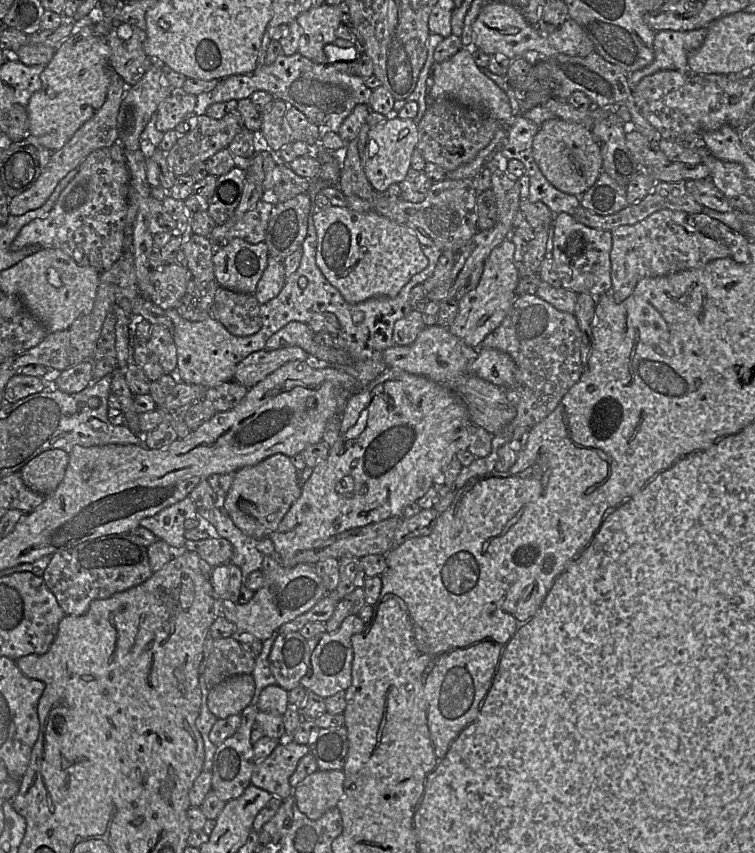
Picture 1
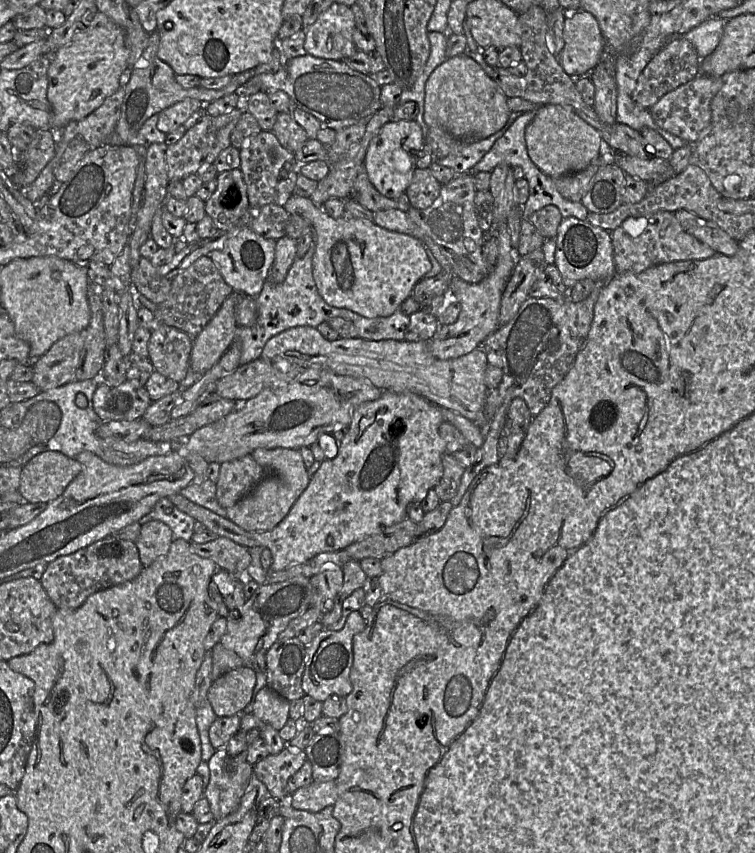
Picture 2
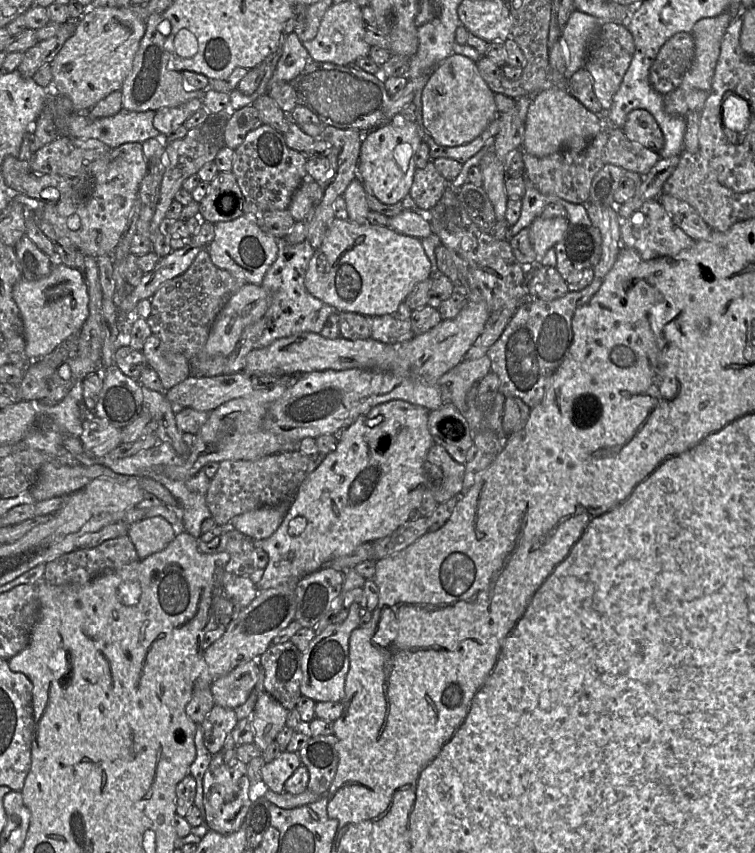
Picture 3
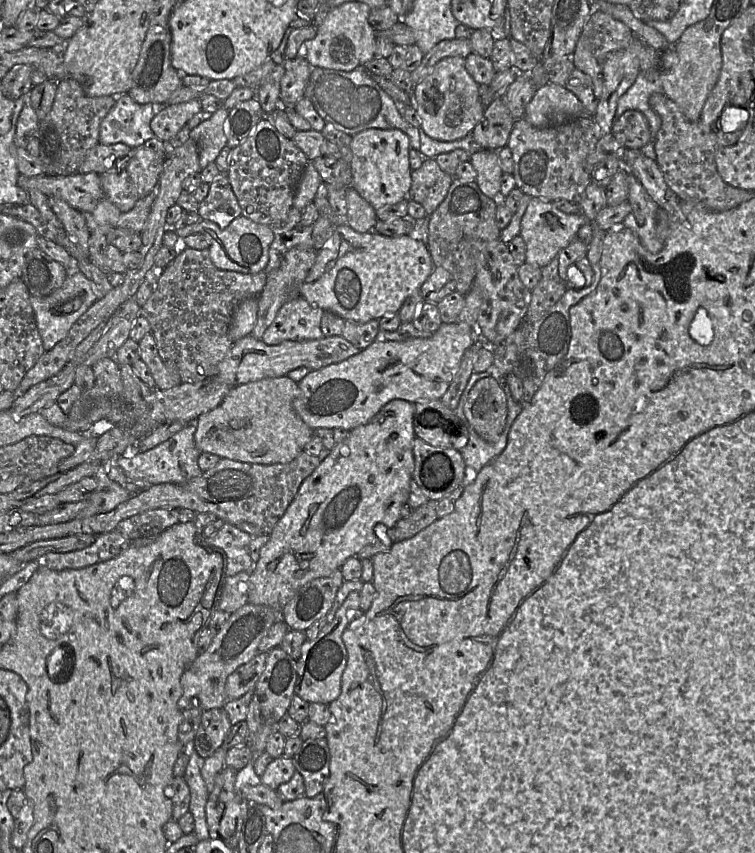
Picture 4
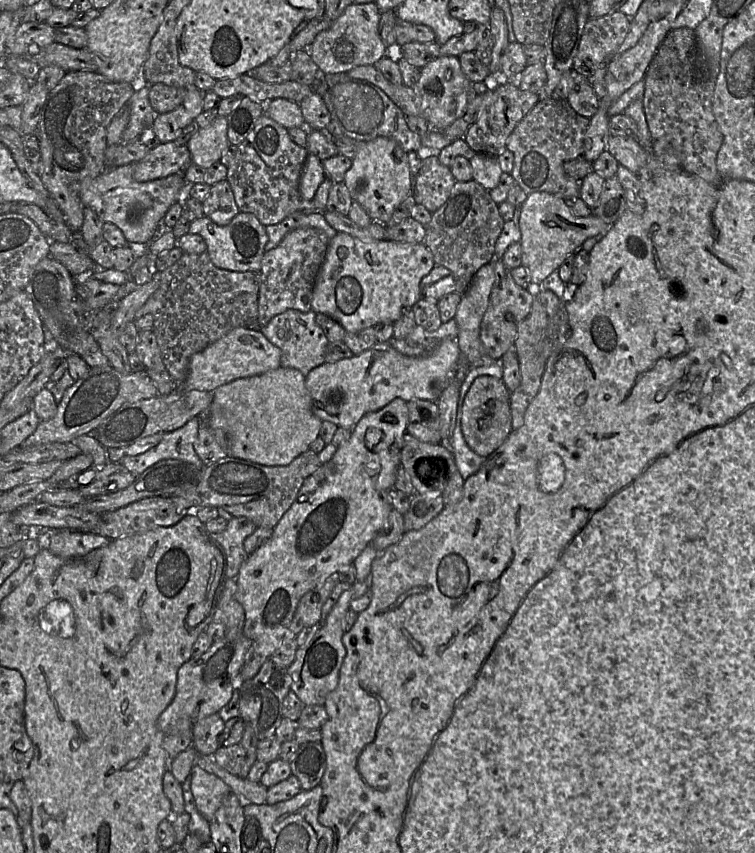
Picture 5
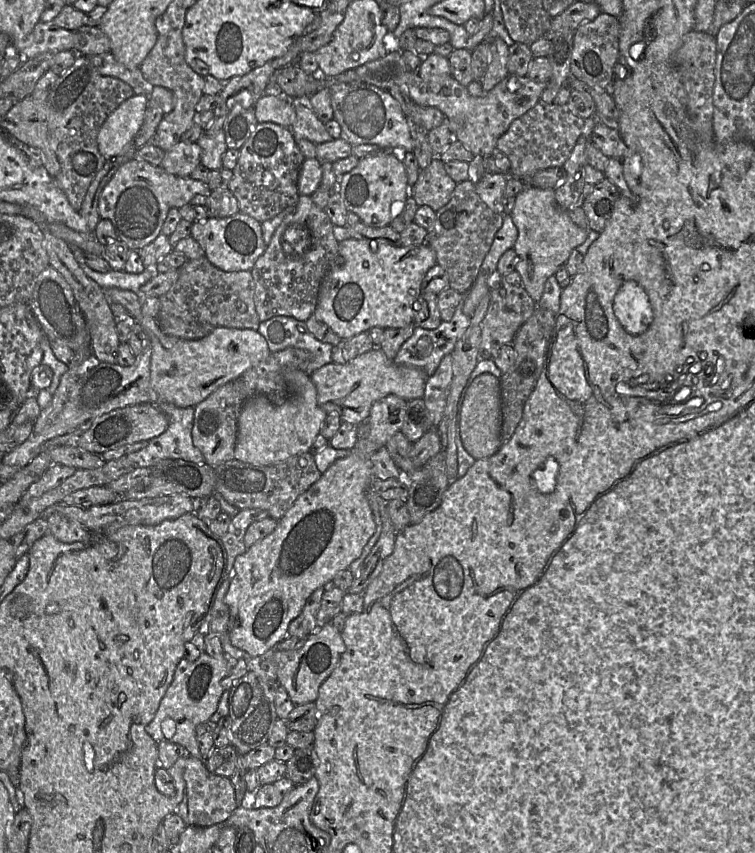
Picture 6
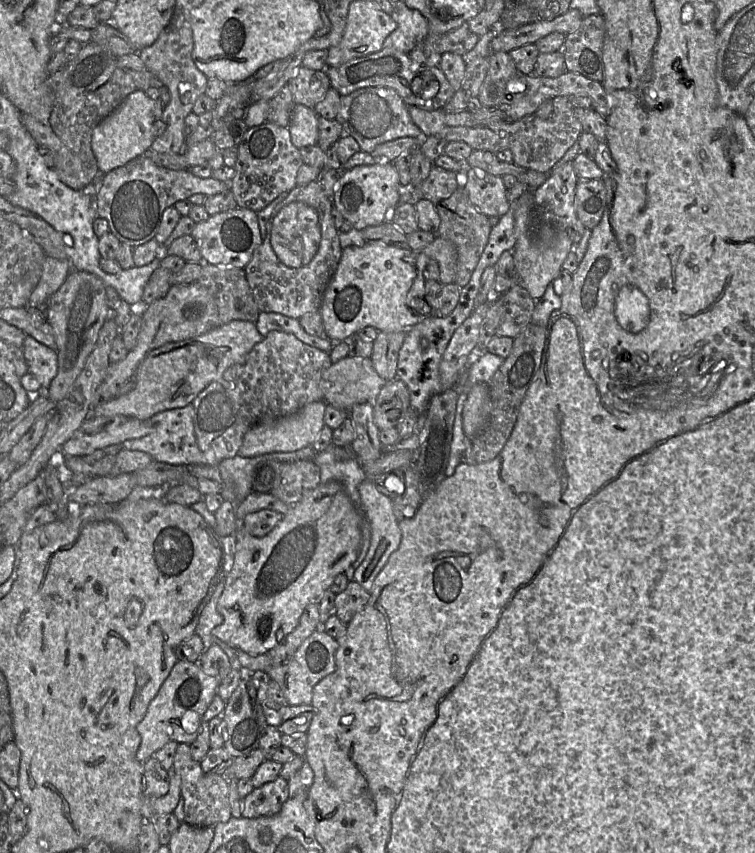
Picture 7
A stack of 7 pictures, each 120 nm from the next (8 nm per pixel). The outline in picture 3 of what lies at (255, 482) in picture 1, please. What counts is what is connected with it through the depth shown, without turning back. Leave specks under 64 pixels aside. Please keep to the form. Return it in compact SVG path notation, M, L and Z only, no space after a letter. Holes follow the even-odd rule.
M288 505L266 506L233 517L229 526L254 541L270 537L282 523Z

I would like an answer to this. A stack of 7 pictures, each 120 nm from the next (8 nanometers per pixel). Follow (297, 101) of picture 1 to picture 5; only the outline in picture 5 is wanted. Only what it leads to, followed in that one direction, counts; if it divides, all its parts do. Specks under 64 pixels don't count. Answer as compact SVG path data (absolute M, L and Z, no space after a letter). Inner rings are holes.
M318 69L312 85L315 85L315 93L323 99L331 122L355 142L387 137L395 140L406 153L418 151L422 147L420 136L409 129L401 109L370 82L351 78L347 73L325 74Z

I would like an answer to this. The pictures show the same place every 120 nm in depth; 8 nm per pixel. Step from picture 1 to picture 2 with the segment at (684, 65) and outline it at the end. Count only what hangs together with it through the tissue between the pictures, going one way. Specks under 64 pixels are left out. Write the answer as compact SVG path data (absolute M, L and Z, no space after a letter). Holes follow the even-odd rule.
M711 17L685 34L669 35L665 39L663 46L676 38L684 38L692 43L700 59L705 58L718 46L725 21L718 17Z

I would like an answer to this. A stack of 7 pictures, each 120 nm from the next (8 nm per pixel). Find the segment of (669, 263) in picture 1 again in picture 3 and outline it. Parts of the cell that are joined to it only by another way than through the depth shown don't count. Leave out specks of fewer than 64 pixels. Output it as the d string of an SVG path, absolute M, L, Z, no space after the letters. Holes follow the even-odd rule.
M651 199L642 204L631 218L622 219L620 224L620 244L622 247L635 249L643 260L651 260L661 256L676 255L679 252L693 247L696 243L682 229L676 226L657 199Z

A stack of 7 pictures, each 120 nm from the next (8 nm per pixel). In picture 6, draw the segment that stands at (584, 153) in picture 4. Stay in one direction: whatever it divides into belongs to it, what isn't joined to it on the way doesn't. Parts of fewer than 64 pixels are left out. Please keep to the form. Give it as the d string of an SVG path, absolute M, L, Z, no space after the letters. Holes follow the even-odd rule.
M539 100L533 108L510 124L498 139L496 149L511 162L508 177L519 178L525 183L525 180L540 170L562 167L585 133L586 121L572 113L567 104L546 104Z

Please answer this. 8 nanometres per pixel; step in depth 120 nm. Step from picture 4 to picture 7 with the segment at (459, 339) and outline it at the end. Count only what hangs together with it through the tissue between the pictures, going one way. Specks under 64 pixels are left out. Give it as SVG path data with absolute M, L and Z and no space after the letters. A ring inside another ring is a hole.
M348 356L332 363L322 378L324 401L348 412L356 404L373 402L387 383L376 372L371 357Z

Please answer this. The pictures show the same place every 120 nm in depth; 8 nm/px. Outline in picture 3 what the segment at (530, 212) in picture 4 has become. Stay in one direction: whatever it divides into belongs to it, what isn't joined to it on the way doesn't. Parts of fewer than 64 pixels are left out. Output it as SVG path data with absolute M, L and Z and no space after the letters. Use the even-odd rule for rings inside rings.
M566 217L534 219L529 227L529 239L537 256L536 261L541 262L547 251L564 237L569 225Z

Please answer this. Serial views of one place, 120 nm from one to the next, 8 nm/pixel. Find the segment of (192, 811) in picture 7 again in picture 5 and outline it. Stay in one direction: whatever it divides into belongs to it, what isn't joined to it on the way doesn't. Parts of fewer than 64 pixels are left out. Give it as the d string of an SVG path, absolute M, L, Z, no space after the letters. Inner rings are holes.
M194 765L191 769L191 791L198 812L211 822L215 812L231 791L230 787L214 774Z

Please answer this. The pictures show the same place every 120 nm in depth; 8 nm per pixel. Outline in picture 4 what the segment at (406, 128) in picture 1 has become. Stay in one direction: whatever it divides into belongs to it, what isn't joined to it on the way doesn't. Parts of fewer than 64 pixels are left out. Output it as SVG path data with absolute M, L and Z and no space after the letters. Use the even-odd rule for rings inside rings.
M368 129L352 136L351 186L375 210L408 199L411 187L409 137L399 129Z

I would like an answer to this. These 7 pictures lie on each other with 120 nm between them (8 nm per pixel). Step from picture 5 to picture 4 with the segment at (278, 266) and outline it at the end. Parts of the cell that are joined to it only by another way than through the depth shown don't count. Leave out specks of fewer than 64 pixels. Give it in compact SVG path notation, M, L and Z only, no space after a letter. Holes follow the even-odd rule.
M293 248L283 256L280 266L267 274L265 286L258 296L257 322L251 334L254 338L262 338L285 303L301 297L301 285L315 263L317 252L315 249Z

